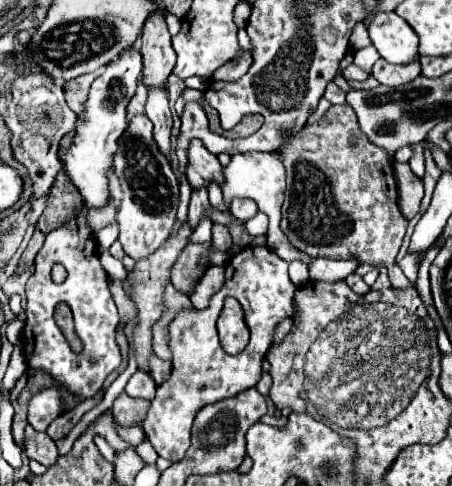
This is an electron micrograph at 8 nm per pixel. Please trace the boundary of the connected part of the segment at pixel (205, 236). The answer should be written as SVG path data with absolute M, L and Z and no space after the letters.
M208 216L200 218L198 226L190 234L190 242L208 242L210 240L210 228L212 228L212 220Z

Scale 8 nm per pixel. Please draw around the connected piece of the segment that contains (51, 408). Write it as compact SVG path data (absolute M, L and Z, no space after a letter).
M56 388L42 390L34 394L28 402L28 422L34 426L38 432L46 432L50 422L60 416L60 392Z

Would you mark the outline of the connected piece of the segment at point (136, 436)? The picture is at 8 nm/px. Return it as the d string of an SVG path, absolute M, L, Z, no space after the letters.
M112 420L112 426L118 432L118 436L124 438L126 442L130 442L132 446L138 446L144 438L144 432L142 432L140 426L120 426L116 420Z

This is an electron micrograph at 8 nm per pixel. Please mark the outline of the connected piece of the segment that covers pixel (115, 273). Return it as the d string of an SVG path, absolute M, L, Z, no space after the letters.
M108 250L100 254L100 262L102 262L104 270L108 272L108 276L110 276L112 280L120 280L120 282L124 282L124 280L128 278L128 270L124 268L122 260L114 258L114 256L112 256Z

